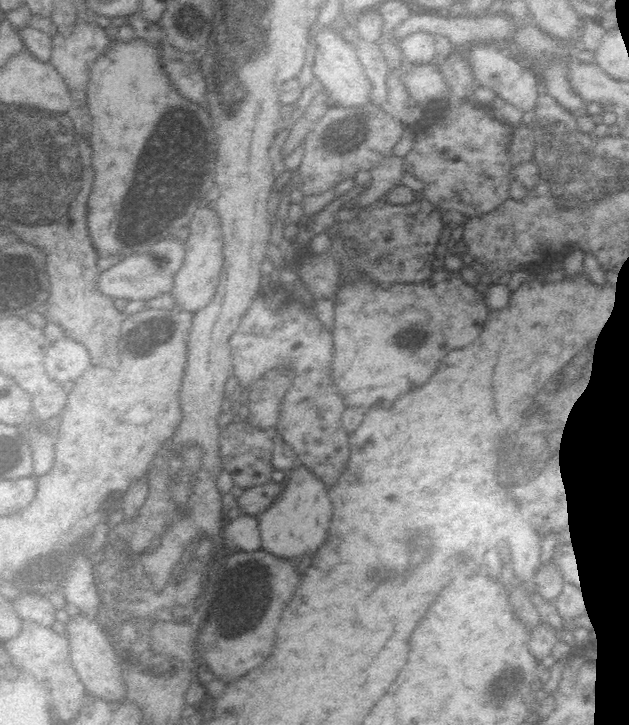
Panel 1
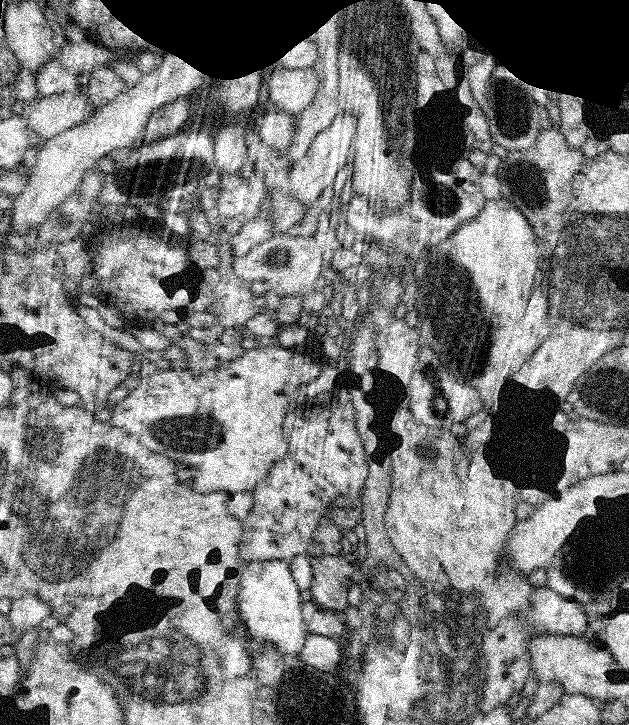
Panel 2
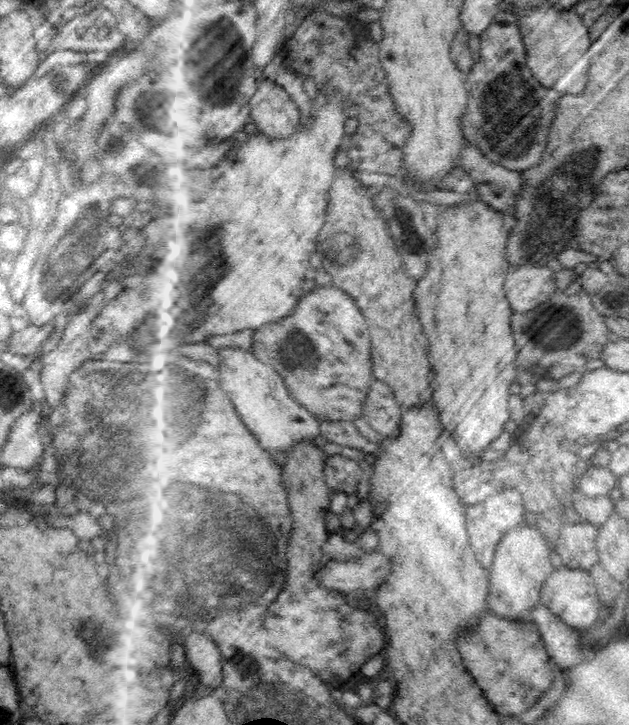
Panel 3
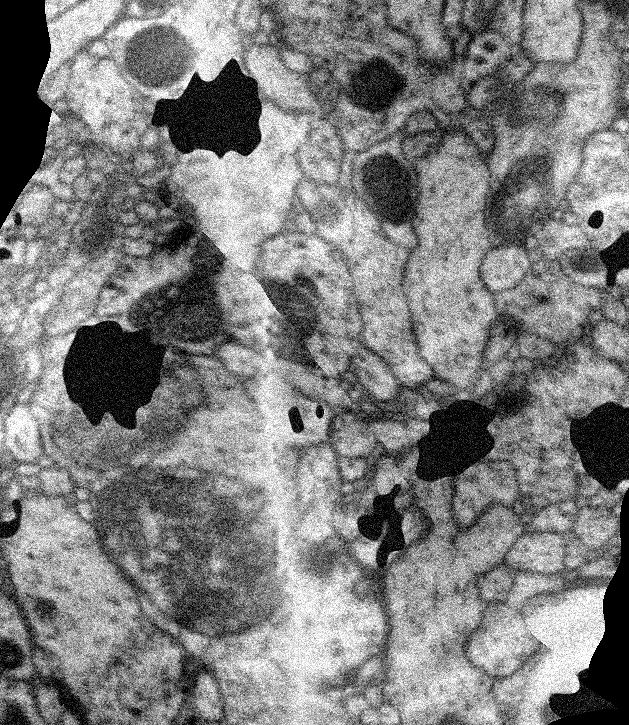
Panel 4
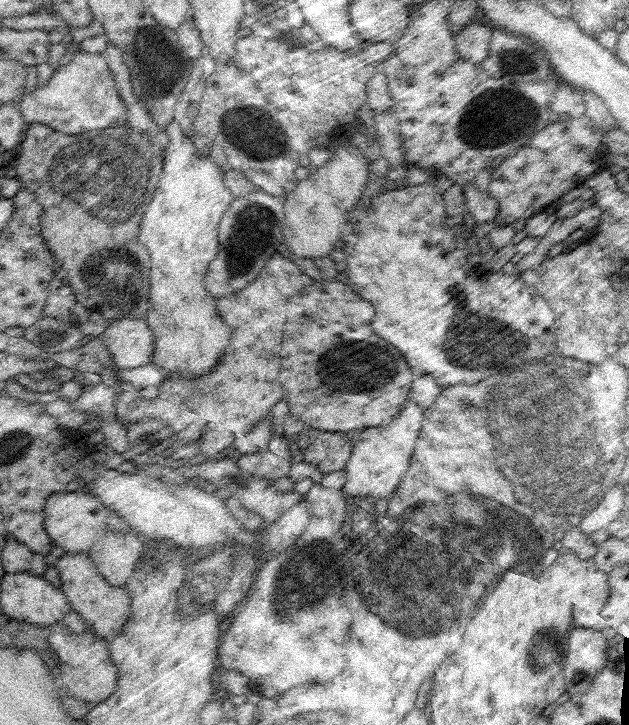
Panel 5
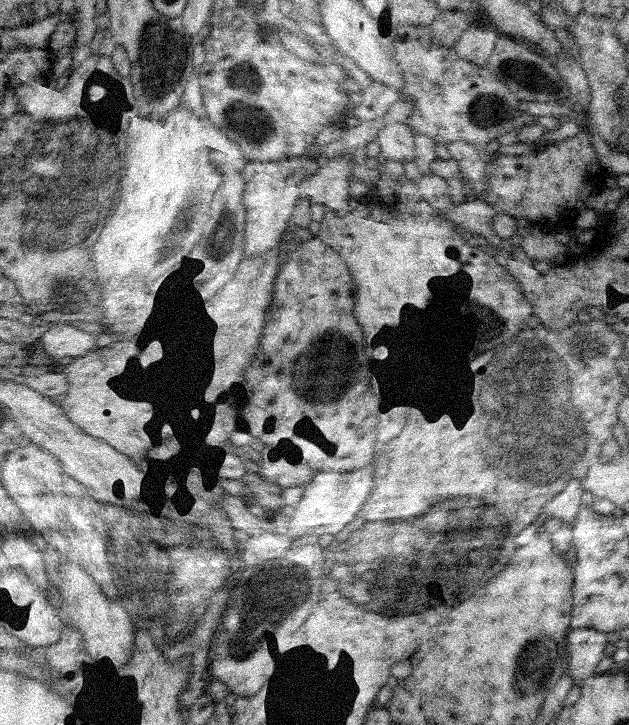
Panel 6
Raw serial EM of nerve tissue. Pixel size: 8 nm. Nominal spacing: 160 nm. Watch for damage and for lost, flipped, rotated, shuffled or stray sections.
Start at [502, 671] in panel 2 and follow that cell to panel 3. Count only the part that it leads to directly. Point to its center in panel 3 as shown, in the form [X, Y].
[506, 511]

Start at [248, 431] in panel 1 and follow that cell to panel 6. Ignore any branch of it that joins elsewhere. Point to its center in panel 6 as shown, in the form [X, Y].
[267, 494]

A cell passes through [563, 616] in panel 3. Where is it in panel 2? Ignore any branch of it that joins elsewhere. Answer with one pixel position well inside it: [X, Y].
[574, 716]

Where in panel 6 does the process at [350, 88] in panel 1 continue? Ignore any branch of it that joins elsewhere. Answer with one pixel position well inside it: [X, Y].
[357, 35]

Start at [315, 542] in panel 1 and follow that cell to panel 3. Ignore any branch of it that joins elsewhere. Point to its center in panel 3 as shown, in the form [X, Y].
[263, 400]

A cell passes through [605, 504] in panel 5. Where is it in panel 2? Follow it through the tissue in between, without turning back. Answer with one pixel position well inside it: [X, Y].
[29, 613]

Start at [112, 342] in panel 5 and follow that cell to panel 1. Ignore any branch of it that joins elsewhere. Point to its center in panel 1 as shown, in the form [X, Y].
[66, 360]

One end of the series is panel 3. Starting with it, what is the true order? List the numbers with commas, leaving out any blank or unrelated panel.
3, 4, 5, 6, 2, 1

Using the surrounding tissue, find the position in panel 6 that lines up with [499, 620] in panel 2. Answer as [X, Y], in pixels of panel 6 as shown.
[74, 482]

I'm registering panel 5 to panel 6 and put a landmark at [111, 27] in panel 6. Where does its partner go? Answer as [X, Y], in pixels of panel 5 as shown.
[101, 34]

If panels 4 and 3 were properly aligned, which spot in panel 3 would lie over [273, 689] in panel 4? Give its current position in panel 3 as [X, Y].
[272, 672]

